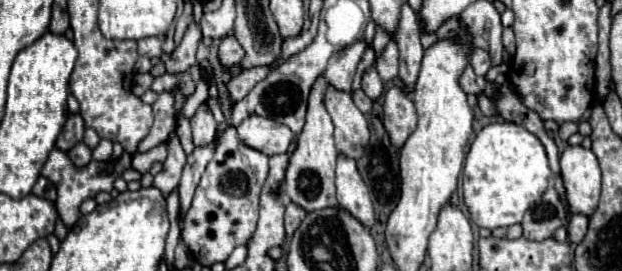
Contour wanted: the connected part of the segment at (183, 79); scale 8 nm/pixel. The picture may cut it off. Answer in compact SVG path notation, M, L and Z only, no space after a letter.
M193 65L183 73L157 77L153 81L151 89L161 89L161 91L167 91L167 93L173 93L173 97L175 97L175 115L181 117L181 109L183 109L187 97L195 91L199 79L201 79L201 69L197 65Z

